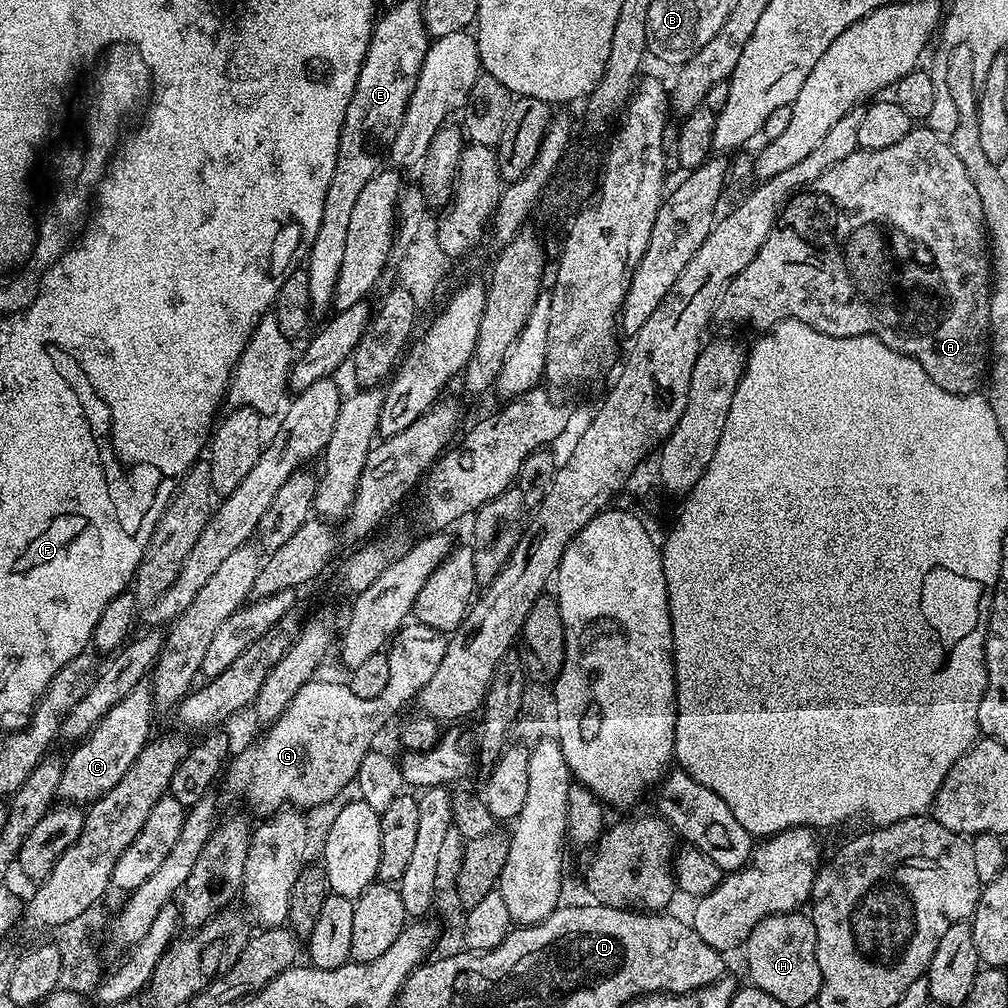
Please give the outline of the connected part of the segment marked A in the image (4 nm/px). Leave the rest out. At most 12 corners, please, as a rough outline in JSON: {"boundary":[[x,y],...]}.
{"boundary":[[914,126],[781,210],[718,316],[990,368],[990,241]]}

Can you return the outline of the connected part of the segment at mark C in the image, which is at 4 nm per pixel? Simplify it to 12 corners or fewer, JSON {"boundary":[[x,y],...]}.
{"boundary":[[134,686],[67,753],[59,799],[114,790],[153,735],[154,697]]}

